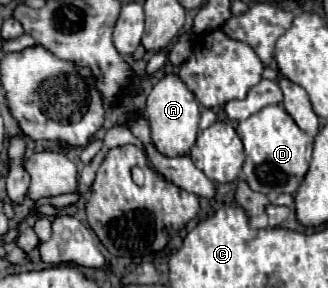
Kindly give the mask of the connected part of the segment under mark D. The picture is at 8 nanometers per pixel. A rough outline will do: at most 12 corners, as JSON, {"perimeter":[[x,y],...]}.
{"perimeter":[[266,106],[236,132],[248,186],[294,194],[312,138],[284,106]]}

